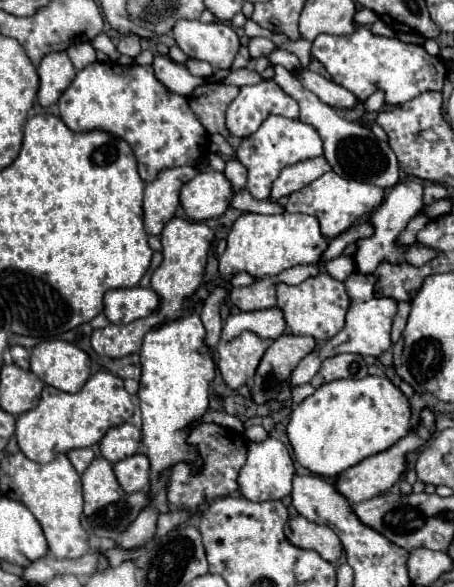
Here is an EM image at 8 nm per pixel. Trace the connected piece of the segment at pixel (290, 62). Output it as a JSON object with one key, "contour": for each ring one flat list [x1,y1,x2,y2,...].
{"contour":[[277,48,268,56,273,65,282,65,288,71,297,71,302,68,298,57,290,52]]}

